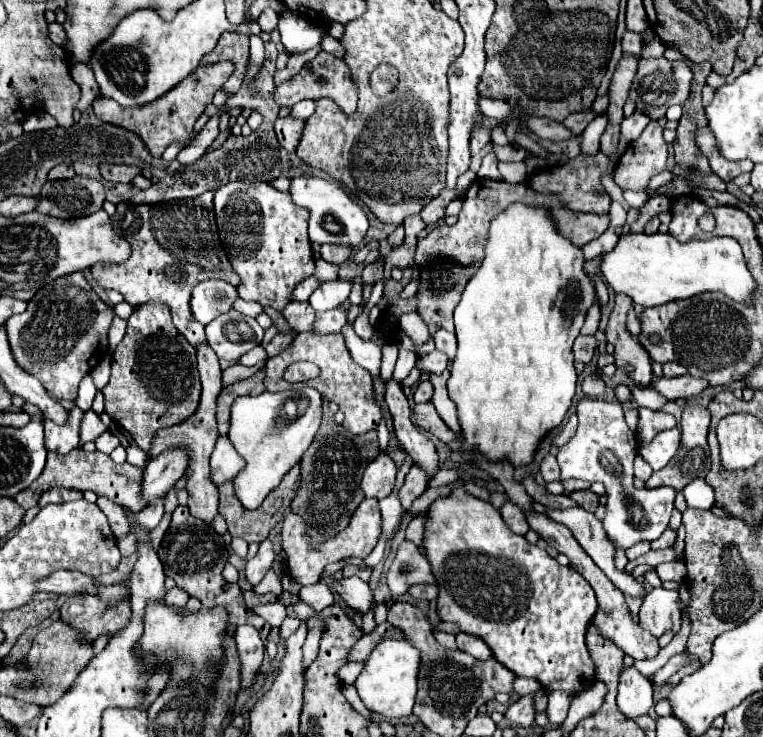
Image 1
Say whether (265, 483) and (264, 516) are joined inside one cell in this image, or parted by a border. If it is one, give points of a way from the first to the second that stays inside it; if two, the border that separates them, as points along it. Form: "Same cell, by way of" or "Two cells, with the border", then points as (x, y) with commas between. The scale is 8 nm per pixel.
Two cells, with the border (245, 508), (257, 510), (268, 497), (268, 494), (271, 494), (272, 490), (275, 490), (280, 485), (284, 476)

